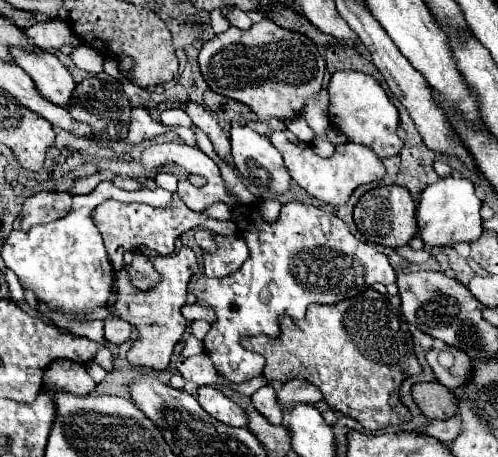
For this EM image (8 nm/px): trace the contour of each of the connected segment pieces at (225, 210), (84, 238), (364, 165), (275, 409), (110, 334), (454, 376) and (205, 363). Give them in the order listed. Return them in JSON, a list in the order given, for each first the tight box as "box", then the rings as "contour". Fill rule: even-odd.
[{"box":[202,203,232,221],"contour":[[[214,203],[212,207],[206,207],[202,213],[212,217],[212,219],[222,219],[222,221],[232,219],[232,211],[230,211],[230,207],[226,203]]]},{"box":[2,181,172,321],"contour":[[[102,181],[88,195],[74,195],[72,211],[64,219],[56,219],[46,225],[34,225],[30,231],[12,231],[2,245],[2,259],[8,269],[12,269],[24,289],[32,291],[34,297],[44,303],[52,313],[62,313],[78,321],[90,321],[88,313],[106,307],[112,285],[114,267],[102,243],[102,235],[90,219],[92,209],[104,199],[118,199],[122,203],[140,201],[154,207],[166,207],[172,201],[172,193],[160,187],[122,191],[110,181]]]},{"box":[270,131,386,203],"contour":[[[274,131],[270,135],[270,141],[284,155],[284,163],[286,163],[286,169],[290,171],[292,179],[316,199],[346,203],[350,193],[356,187],[360,187],[364,183],[378,181],[386,173],[386,169],[384,169],[382,161],[378,159],[378,155],[372,149],[362,147],[358,143],[346,143],[346,145],[338,147],[332,157],[322,159],[320,155],[316,155],[312,145],[298,141],[290,131]]]},{"box":[252,385,282,425],"contour":[[[270,385],[260,387],[254,395],[252,395],[252,405],[256,407],[256,411],[260,415],[264,415],[268,419],[268,423],[272,425],[282,425],[282,407],[276,399],[276,393]]]},{"box":[104,319,132,345],"contour":[[[108,319],[104,323],[104,337],[106,341],[114,343],[114,345],[122,345],[130,339],[130,331],[132,331],[132,325],[122,321],[122,319]]]},{"box":[426,345,472,389],"contour":[[[444,345],[444,347],[432,347],[426,353],[426,361],[430,363],[430,367],[432,367],[434,375],[436,375],[436,381],[442,383],[448,389],[456,389],[456,387],[464,385],[464,381],[470,375],[470,369],[472,369],[470,357],[464,351],[460,351],[456,347],[448,347],[448,345]],[[442,351],[450,351],[454,355],[454,365],[440,365],[438,357],[440,357]]]},{"box":[176,353,224,385],"contour":[[[206,353],[188,357],[188,359],[180,357],[176,367],[186,381],[194,381],[198,385],[222,385],[222,381],[224,381],[224,377],[214,369],[214,365]]]}]

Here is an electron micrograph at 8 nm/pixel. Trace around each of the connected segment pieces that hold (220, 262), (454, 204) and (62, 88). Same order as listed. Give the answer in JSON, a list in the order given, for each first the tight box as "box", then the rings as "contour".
[{"box":[204,235,250,277],"contour":[[[214,235],[218,243],[218,253],[204,253],[204,273],[208,277],[224,277],[236,271],[250,255],[248,245],[244,243],[244,237],[220,237]]]},{"box":[416,177,482,247],"contour":[[[440,177],[436,183],[428,185],[422,191],[416,219],[418,219],[418,235],[424,239],[424,245],[442,247],[454,245],[460,241],[476,241],[482,233],[482,201],[474,193],[474,185],[466,177]]]},{"box":[10,47,76,107],"contour":[[[10,47],[10,53],[14,61],[32,77],[38,93],[44,99],[50,99],[50,103],[56,103],[60,107],[68,105],[76,83],[54,53],[48,51],[36,53],[20,47]]]}]

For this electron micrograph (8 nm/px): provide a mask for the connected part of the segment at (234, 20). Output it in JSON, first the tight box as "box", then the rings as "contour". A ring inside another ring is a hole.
{"box":[222,7,252,29],"contour":[[[224,7],[222,13],[230,21],[230,25],[236,25],[240,29],[250,29],[250,25],[252,25],[252,19],[248,17],[248,13],[244,13],[238,7]]]}

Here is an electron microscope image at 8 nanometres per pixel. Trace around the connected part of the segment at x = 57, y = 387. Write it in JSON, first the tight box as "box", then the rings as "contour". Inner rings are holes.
{"box":[44,359,96,395],"contour":[[[58,359],[44,371],[44,389],[50,391],[68,391],[74,395],[92,393],[96,383],[86,373],[86,367],[74,361]]]}

